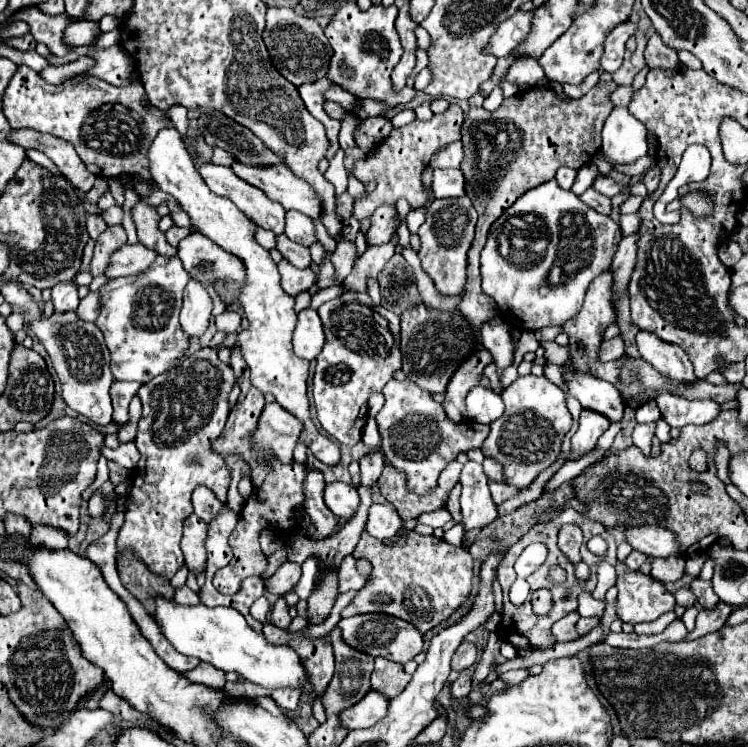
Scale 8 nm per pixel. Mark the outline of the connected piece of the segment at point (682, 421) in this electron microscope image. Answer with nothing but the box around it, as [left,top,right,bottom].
[655,388,721,428]

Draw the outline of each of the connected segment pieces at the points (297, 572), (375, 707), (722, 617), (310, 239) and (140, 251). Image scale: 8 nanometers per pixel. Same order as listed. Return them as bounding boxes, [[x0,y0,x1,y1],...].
[[265,562,301,596],[341,690,389,730],[687,602,731,640],[285,212,317,248],[103,244,157,278]]

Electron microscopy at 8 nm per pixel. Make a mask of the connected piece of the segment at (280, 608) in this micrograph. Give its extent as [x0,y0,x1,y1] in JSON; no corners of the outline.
[271,598,291,628]

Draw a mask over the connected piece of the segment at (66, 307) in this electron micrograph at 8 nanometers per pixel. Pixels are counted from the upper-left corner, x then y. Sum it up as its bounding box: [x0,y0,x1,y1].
[53,282,79,314]

